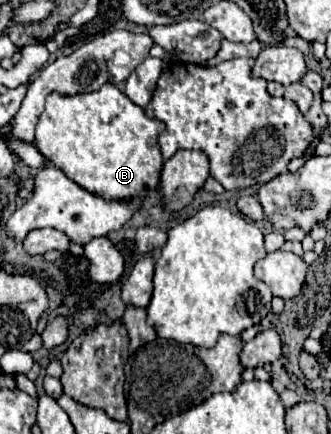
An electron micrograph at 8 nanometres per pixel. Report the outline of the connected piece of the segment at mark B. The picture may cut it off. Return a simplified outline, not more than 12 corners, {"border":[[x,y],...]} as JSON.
{"border":[[114,84],[50,94],[36,148],[114,202],[158,190],[164,122]]}

